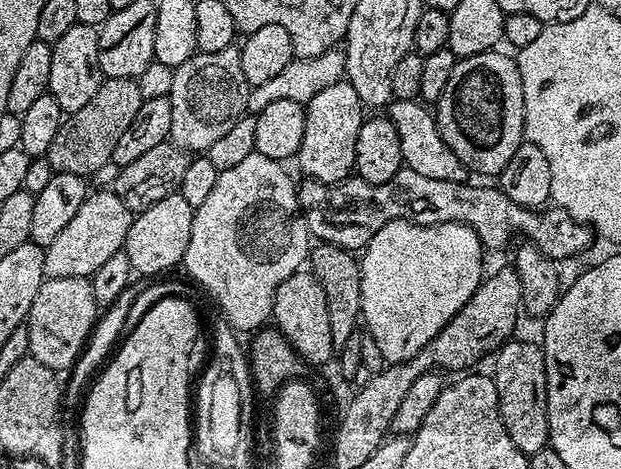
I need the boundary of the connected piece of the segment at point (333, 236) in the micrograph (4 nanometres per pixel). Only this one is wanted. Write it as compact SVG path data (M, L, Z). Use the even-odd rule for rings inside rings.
M405 168L398 170L396 176L392 176L392 180L384 180L384 184L368 184L368 180L359 178L357 176L351 176L342 182L316 182L313 180L306 180L297 187L298 192L298 205L302 207L302 217L306 219L306 229L310 231L311 235L319 243L329 244L332 246L342 246L344 249L351 252L361 251L365 246L369 244L372 240L372 236L376 236L376 232L380 232L380 228L384 228L384 224L389 222L395 222L396 220L404 220L405 222L411 222L417 226L439 226L440 224L448 224L449 222L459 222L464 224L468 228L472 228L472 232L476 232L476 236L482 241L483 247L487 251L490 250L502 250L514 237L519 234L522 240L527 243L534 245L540 253L544 253L553 260L561 260L560 258L574 258L577 254L582 254L590 246L590 230L591 227L585 222L580 222L578 219L574 218L568 211L560 210L557 208L546 208L546 209L536 209L529 210L523 206L517 206L512 204L512 200L508 200L508 196L504 196L504 192L498 189L497 185L490 184L490 186L470 186L466 182L453 182L452 180L435 180L433 176L423 176L420 172L412 172Z

